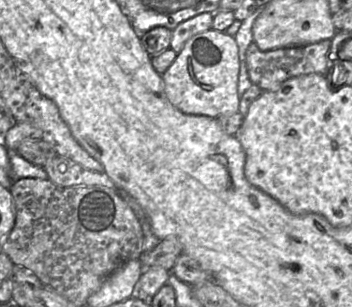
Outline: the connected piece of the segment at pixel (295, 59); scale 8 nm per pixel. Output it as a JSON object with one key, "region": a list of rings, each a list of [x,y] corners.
{"region":[[[324,39],[314,44],[300,47],[286,47],[262,51],[253,41],[246,52],[246,65],[250,80],[262,91],[277,89],[288,79],[307,75],[326,75],[328,71],[328,53],[331,46],[331,39]]]}

